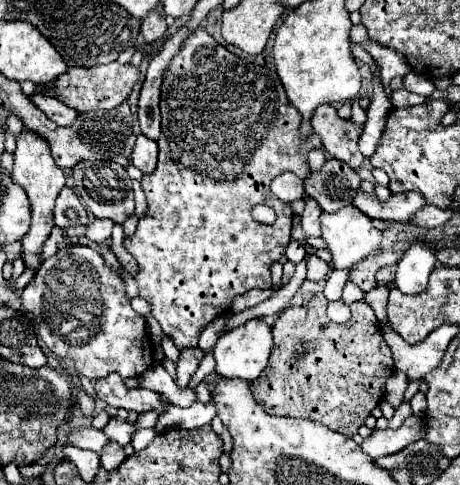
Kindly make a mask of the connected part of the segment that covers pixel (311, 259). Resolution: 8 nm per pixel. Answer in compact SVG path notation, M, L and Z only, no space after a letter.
M308 256L306 258L306 266L308 266L308 280L310 282L320 282L320 280L324 280L326 276L328 276L328 272L330 272L330 266L324 262L324 260L320 260L318 256Z

